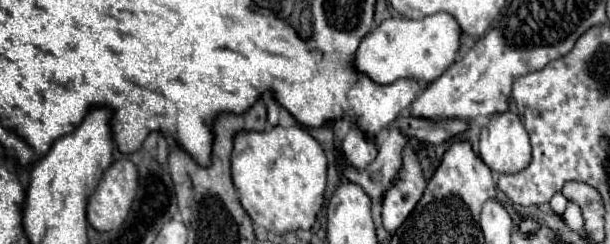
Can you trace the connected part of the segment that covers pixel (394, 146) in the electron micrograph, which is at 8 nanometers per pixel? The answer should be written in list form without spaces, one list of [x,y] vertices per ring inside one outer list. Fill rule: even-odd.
[[[390,129],[388,137],[380,145],[378,157],[362,171],[352,165],[346,165],[346,179],[352,183],[360,183],[372,201],[380,199],[382,193],[388,189],[388,183],[392,183],[392,175],[396,175],[396,171],[400,169],[400,151],[408,141],[410,139],[404,139],[400,131]]]

